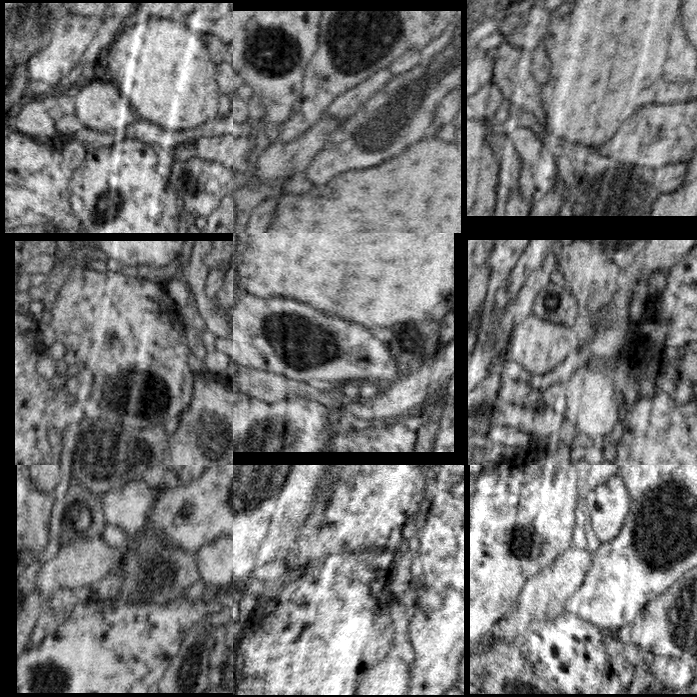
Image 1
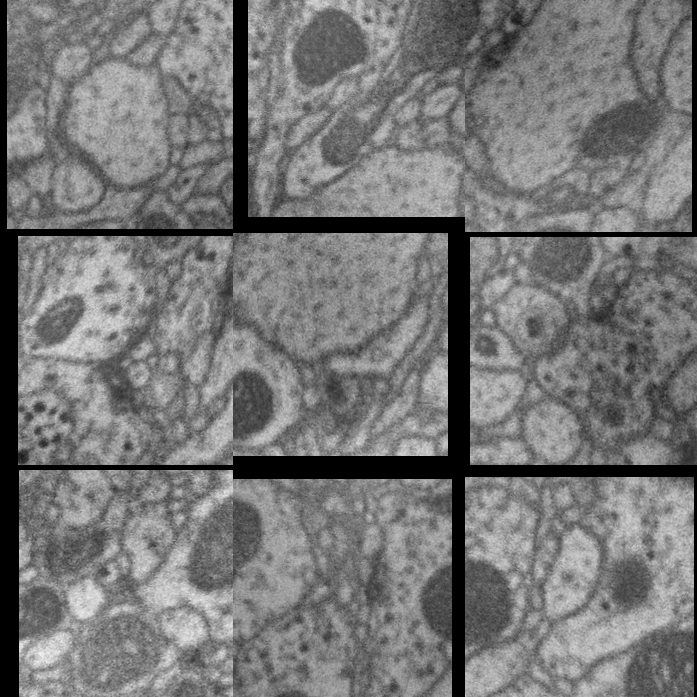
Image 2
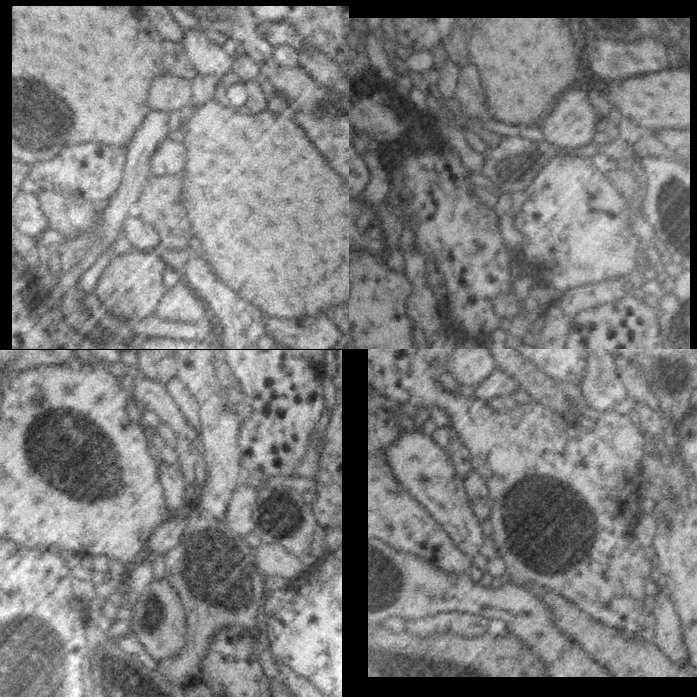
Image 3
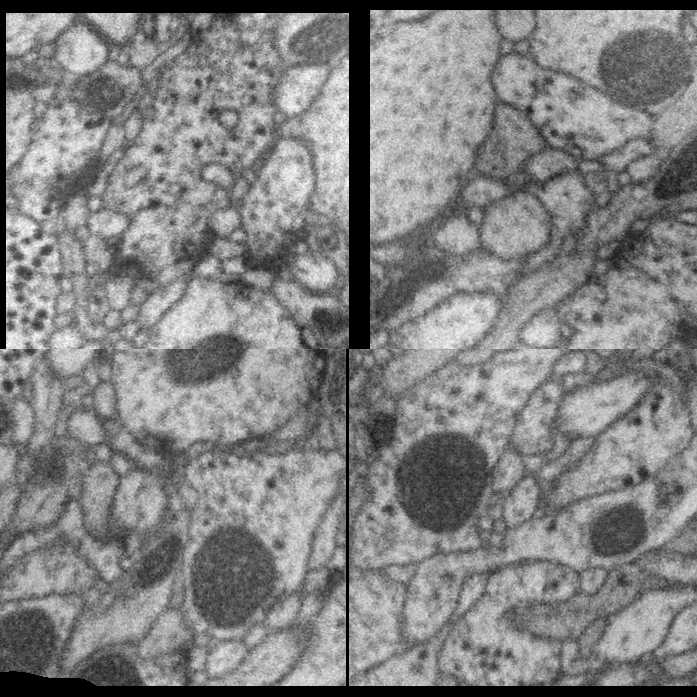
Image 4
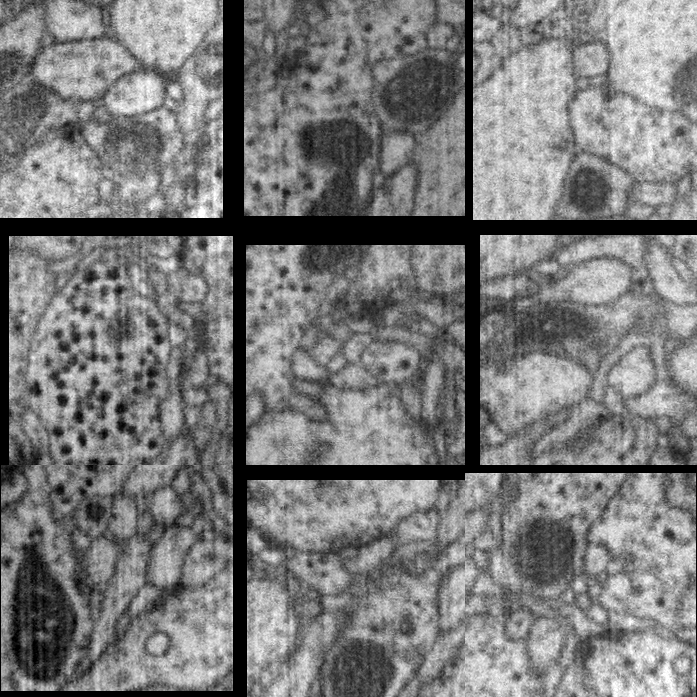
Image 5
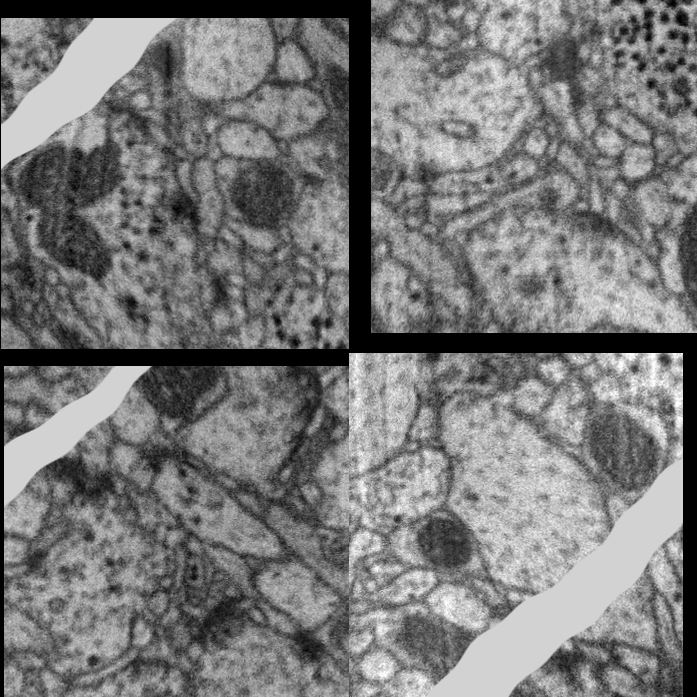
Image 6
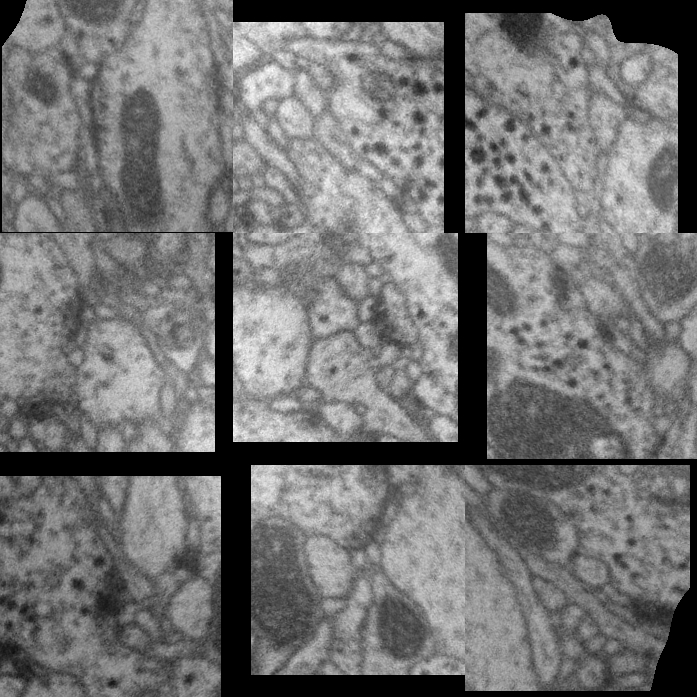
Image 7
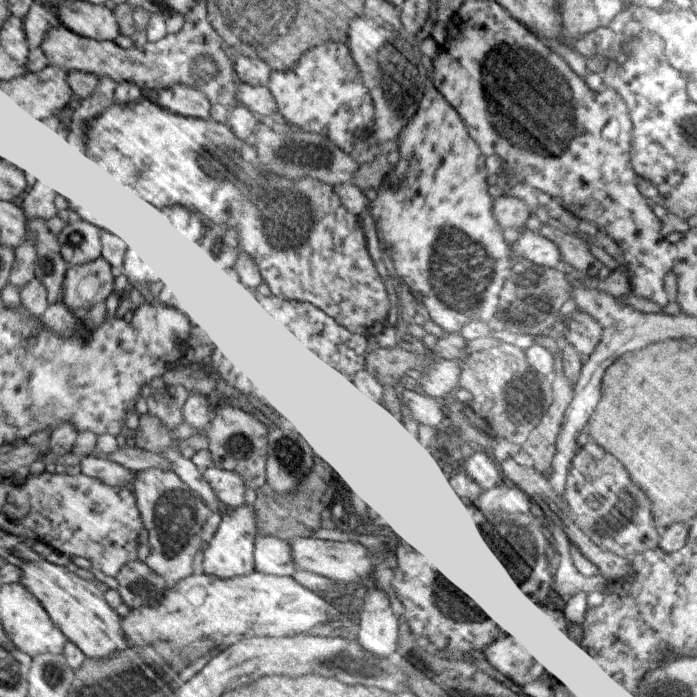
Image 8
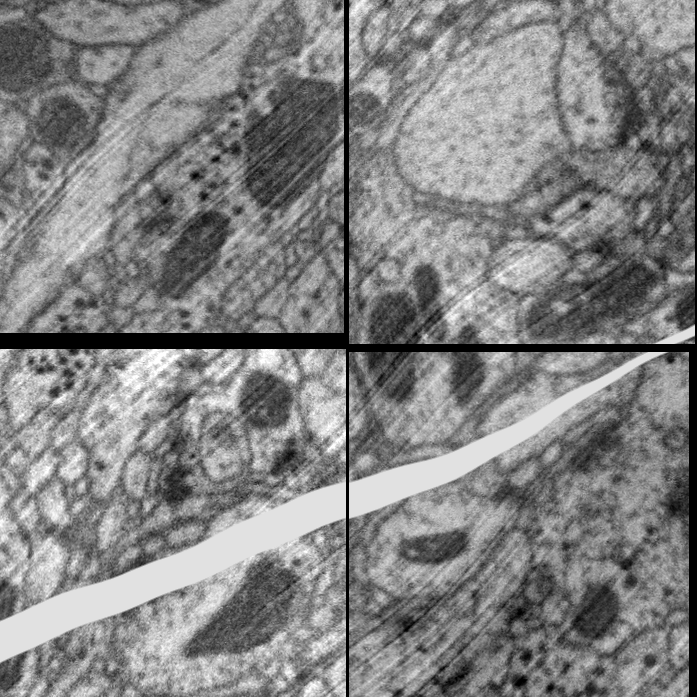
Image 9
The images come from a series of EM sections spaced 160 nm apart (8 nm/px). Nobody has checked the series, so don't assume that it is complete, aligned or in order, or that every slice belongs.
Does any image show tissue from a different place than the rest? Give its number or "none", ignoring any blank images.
8

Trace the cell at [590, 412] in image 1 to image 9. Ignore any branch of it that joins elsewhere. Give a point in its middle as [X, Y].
[574, 359]

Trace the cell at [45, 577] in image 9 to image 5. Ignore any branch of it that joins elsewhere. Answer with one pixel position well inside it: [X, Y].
[101, 560]

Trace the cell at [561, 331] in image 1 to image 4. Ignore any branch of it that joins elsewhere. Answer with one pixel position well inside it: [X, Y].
[458, 326]

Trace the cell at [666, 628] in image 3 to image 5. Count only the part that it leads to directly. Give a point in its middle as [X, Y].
[463, 586]

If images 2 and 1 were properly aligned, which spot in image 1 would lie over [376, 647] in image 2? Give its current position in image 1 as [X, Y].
[430, 565]

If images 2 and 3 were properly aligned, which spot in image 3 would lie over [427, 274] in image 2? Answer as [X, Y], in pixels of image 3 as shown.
[199, 246]

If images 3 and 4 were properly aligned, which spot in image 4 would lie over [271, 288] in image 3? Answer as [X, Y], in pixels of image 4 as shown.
[389, 218]

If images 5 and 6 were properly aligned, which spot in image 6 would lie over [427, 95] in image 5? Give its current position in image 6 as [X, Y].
[613, 455]

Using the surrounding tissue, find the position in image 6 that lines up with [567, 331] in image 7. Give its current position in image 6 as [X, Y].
[165, 232]

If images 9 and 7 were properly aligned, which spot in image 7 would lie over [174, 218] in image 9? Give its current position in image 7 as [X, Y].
[544, 301]

